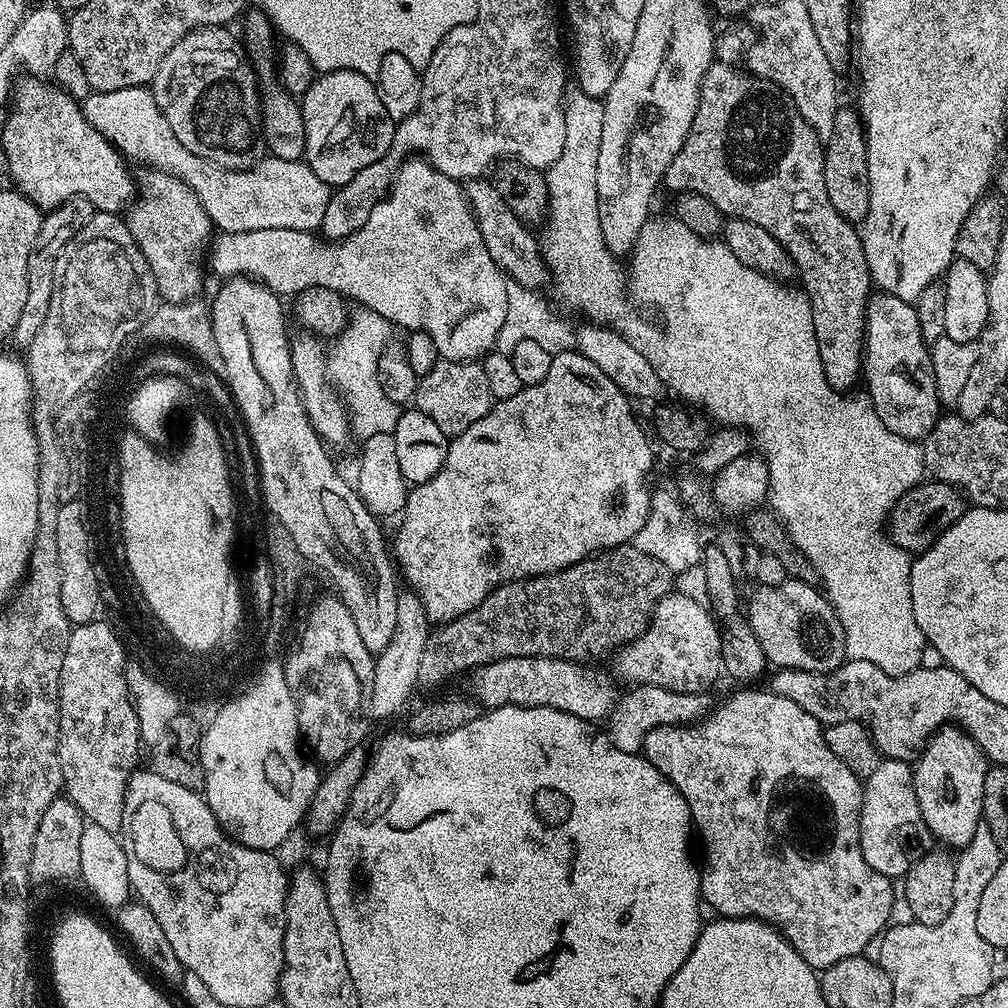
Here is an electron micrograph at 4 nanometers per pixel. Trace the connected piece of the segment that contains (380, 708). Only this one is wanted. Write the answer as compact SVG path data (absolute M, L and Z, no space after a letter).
M401 591L398 595L398 622L386 650L375 657L374 689L371 690L369 715L388 718L408 700L414 686L417 687L421 672L422 650L425 649L430 631L430 621L422 602L415 592Z

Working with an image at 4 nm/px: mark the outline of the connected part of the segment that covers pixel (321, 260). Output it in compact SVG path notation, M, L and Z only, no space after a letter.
M409 158L401 164L391 192L370 210L370 218L354 234L335 242L325 242L317 236L281 228L225 232L217 235L211 245L212 268L220 278L255 278L281 298L295 297L308 287L326 287L344 298L353 296L357 305L382 314L394 326L401 324L425 332L446 360L472 362L493 351L507 314L505 273L486 250L465 189L427 160Z

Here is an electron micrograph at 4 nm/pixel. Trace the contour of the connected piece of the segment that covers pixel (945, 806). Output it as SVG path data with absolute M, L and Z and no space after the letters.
M945 726L943 728L939 728L937 732L933 732L931 740L929 740L927 746L924 747L923 752L920 753L918 759L915 761L912 784L914 787L916 787L916 801L920 807L920 813L926 822L926 826L928 829L930 829L930 831L932 831L933 837L935 837L937 841L941 840L942 843L949 844L949 846L944 845L949 849L953 848L952 850L959 850L966 847L970 842L970 838L974 838L974 834L982 826L982 817L984 814L984 807L982 806L982 794L984 793L984 779L986 778L989 767L990 764L986 759L984 752L976 745L976 743L972 740L972 737L969 736L964 729L955 726Z

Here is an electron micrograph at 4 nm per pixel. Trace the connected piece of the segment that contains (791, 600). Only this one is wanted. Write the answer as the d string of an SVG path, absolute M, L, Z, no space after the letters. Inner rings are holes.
M789 579L782 586L770 586L769 588L757 587L756 593L752 596L752 612L750 608L750 623L752 626L778 626L782 622L782 636L757 636L761 643L762 650L769 665L777 669L797 668L807 672L832 672L841 664L845 663L848 651L846 650L846 637L842 630L842 622L836 616L828 602L827 595L821 594L810 584L804 584L800 580ZM806 614L818 614L834 622L832 628L836 628L836 634L832 636L788 636L786 624L790 622L800 622L802 616ZM778 616L790 616L790 618L780 618ZM776 664L776 665L774 665Z

